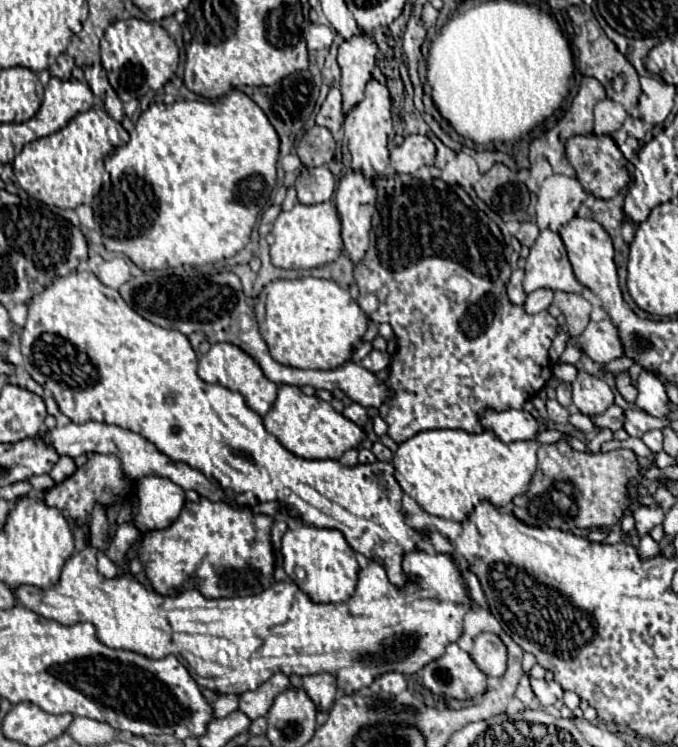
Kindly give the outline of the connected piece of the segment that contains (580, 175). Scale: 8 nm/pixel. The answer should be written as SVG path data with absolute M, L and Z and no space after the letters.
M595 134L573 136L567 140L565 150L567 150L567 158L569 158L571 166L577 172L577 180L581 182L585 192L591 192L597 198L609 200L609 198L617 196L617 192L623 186L628 186L630 183L629 172L626 168L628 161L609 136L595 136Z

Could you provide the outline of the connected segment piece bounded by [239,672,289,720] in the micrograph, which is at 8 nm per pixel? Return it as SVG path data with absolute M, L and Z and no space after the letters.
M277 672L261 688L241 694L239 696L239 710L243 714L247 714L251 720L255 720L259 716L267 716L275 696L279 692L283 692L285 688L289 688L289 678L283 672Z

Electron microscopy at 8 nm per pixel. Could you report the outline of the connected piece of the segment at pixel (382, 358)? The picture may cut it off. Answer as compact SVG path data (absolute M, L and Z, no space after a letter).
M371 350L363 360L361 360L361 366L367 368L369 372L379 372L383 368L387 368L389 364L389 354L387 352L381 352L381 350Z

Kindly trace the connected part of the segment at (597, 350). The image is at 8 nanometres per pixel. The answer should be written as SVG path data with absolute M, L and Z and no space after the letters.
M611 320L589 322L585 332L575 338L575 344L581 346L591 360L601 364L625 356L625 346L621 344L617 326Z

